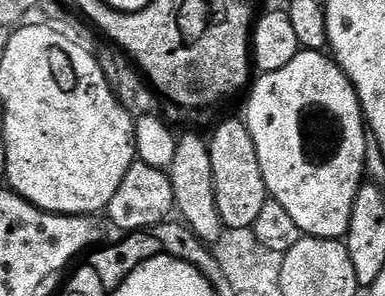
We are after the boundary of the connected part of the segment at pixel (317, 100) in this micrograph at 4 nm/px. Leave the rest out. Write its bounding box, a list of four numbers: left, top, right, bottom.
[245,50,369,240]

